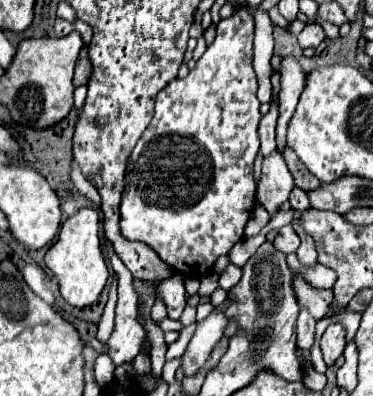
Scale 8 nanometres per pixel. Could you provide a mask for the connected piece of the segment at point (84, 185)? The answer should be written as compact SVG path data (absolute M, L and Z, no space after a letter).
M73 162L73 170L71 170L71 178L73 178L73 182L75 182L75 186L79 188L79 192L83 194L83 196L87 196L91 202L95 202L95 204L101 204L101 198L99 198L99 192L97 192L97 188L81 174L81 170L79 170L79 166Z

